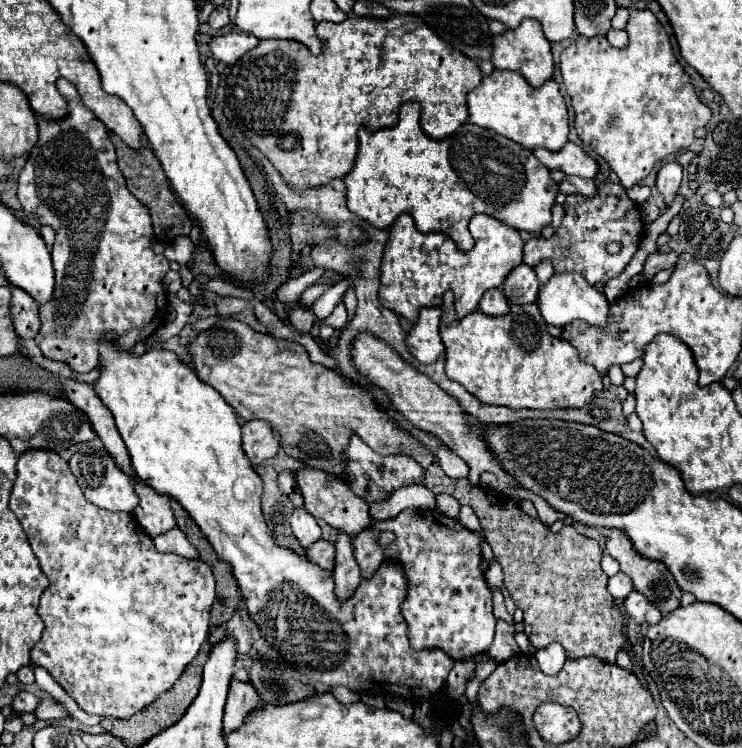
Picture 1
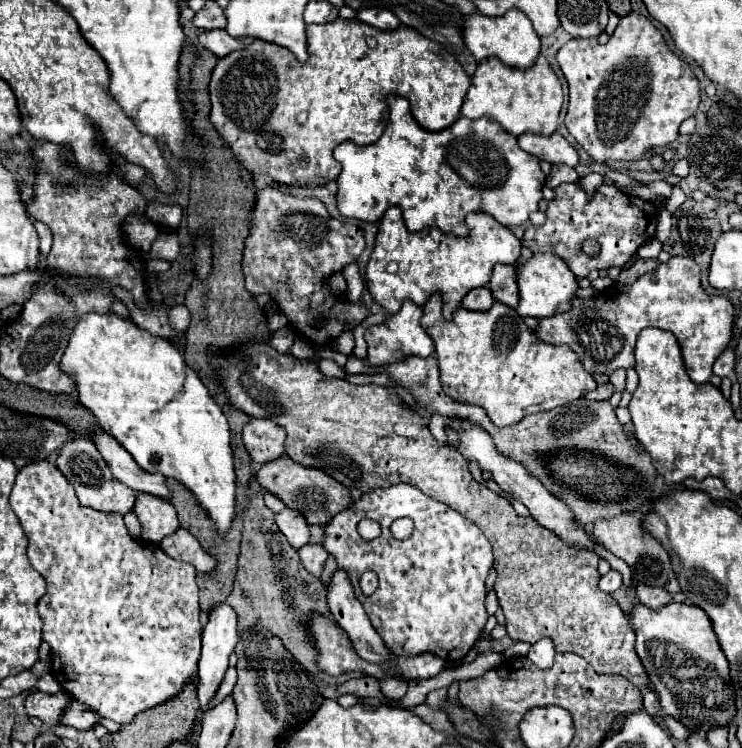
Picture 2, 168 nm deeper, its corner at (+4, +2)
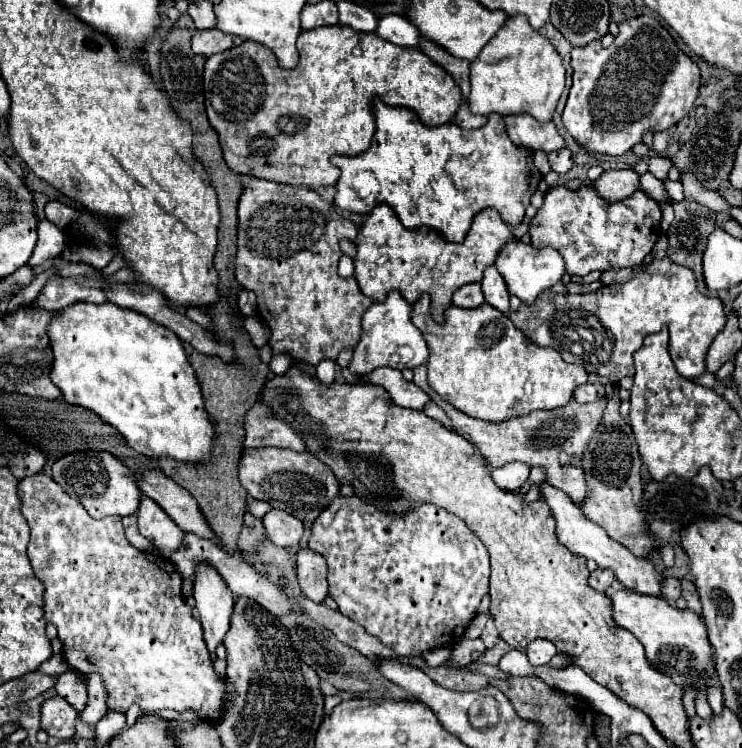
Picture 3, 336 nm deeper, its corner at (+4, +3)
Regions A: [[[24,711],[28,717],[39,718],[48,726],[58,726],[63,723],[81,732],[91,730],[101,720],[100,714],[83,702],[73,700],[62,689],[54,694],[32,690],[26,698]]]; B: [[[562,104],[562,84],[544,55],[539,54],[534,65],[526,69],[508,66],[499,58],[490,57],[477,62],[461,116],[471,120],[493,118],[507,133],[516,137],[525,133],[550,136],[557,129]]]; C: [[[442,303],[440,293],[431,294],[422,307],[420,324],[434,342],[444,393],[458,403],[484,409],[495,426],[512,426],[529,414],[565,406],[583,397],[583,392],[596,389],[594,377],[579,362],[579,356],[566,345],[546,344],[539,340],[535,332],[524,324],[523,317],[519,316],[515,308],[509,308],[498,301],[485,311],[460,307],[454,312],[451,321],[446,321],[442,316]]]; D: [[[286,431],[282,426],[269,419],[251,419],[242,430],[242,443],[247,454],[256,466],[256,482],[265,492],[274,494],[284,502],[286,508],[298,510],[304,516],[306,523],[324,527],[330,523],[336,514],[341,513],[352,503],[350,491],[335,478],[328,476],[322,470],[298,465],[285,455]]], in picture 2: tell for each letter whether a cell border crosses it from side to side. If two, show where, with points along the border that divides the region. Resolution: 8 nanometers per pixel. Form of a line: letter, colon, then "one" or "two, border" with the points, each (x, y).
A: two, border (72, 699), (62, 711), (60, 716), (61, 722)
B: one
C: one
D: two, border (284, 455), (269, 459), (256, 466)

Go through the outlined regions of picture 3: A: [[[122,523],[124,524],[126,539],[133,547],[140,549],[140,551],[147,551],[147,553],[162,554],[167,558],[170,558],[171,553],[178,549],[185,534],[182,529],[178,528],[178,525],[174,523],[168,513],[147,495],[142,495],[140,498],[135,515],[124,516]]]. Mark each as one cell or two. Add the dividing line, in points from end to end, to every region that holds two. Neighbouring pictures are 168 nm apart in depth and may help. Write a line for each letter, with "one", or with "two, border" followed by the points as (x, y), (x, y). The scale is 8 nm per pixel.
A: two, border (135, 515), (136, 526), (139, 532), (161, 553)

